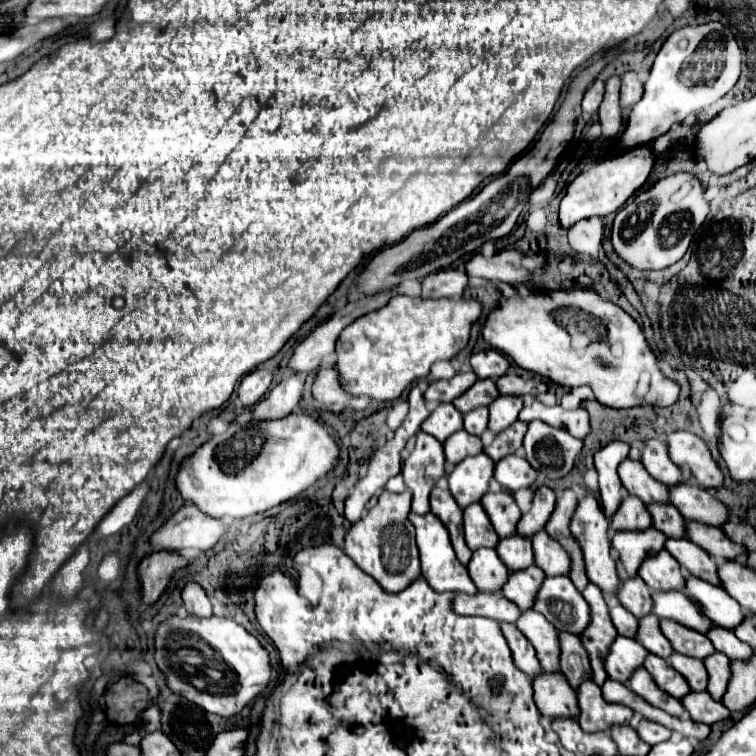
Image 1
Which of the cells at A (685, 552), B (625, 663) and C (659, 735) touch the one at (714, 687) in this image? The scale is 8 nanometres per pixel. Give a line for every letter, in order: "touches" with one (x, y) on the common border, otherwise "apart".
A: apart
B: apart
C: apart

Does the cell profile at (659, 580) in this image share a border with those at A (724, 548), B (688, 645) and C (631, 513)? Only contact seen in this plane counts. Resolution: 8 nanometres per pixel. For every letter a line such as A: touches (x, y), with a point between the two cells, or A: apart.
A: apart
B: apart
C: apart

